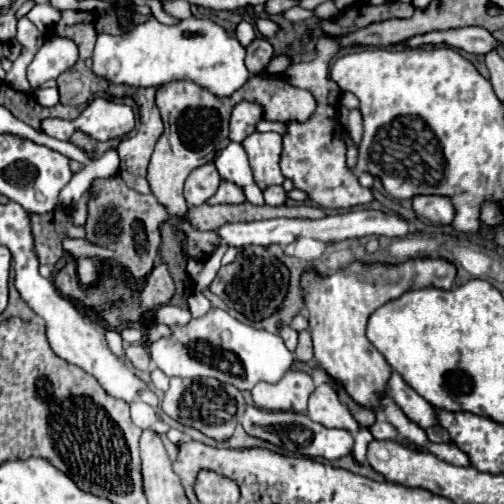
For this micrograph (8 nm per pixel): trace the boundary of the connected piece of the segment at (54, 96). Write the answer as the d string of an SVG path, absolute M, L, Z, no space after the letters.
M40 88L34 96L42 106L56 106L60 102L56 88Z

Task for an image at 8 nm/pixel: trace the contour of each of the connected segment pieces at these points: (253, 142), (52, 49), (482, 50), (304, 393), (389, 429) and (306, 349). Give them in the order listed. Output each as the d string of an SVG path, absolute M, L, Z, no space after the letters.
M264 132L264 134L250 134L242 142L250 168L254 174L254 182L260 190L268 186L284 184L284 174L280 170L280 154L282 154L282 136L278 132Z
M50 36L44 40L34 60L28 66L28 82L38 88L50 78L58 78L78 60L78 48L72 40Z
M464 26L452 30L434 30L428 34L418 34L416 38L408 38L408 42L400 42L404 48L420 48L424 44L432 46L450 46L470 54L486 54L498 46L492 34L480 26Z
M288 370L284 378L276 384L258 382L252 388L252 398L258 408L264 410L290 410L290 412L306 412L308 396L314 390L314 382L310 374Z
M379 412L379 418L370 427L371 434L373 438L377 440L383 439L397 439L397 430L386 421L386 417L383 412Z
M302 332L298 348L296 348L296 360L302 362L302 364L308 364L312 358L314 358L314 354L312 354L312 336L310 336L310 332Z

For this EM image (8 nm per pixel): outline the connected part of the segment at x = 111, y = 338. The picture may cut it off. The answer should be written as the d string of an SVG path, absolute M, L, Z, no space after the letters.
M106 326L106 338L108 338L108 344L112 348L114 354L118 356L124 356L124 340L122 340L122 334L110 326Z

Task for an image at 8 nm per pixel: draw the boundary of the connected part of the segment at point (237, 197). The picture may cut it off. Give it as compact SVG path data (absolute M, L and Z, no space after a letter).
M220 180L216 194L206 204L214 206L214 204L244 204L244 202L248 202L248 200L244 198L244 190L240 190L240 186Z

